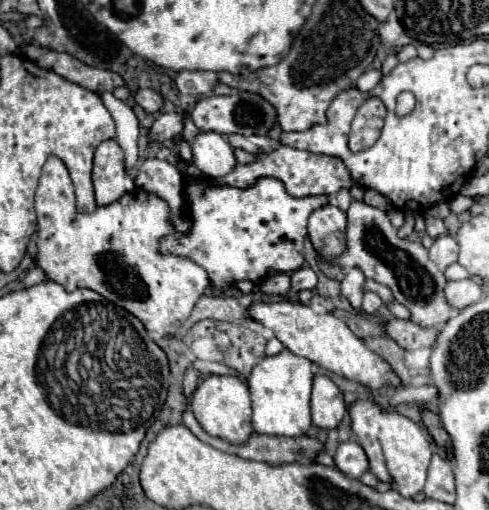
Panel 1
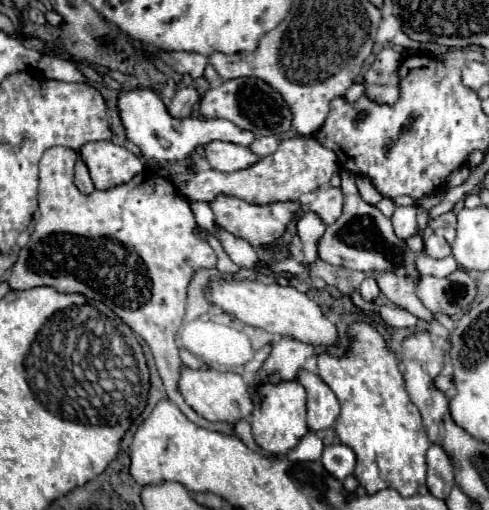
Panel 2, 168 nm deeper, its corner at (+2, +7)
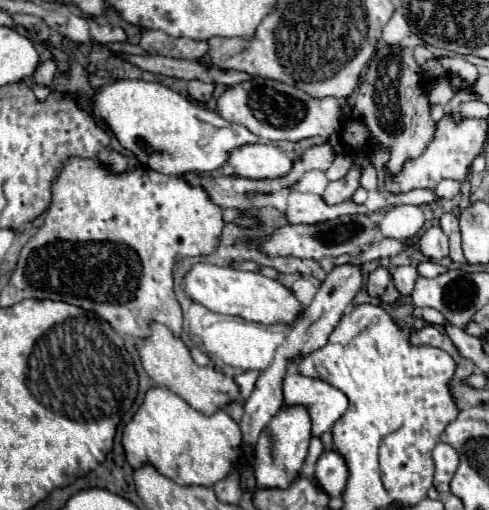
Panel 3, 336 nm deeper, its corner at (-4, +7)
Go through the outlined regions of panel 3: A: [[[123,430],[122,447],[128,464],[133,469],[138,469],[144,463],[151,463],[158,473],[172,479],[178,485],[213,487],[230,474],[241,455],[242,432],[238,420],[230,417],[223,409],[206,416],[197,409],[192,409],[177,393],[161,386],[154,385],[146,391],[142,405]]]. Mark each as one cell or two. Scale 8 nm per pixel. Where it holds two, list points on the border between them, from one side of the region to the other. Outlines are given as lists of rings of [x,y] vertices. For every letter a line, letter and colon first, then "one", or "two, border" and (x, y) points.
A: one

